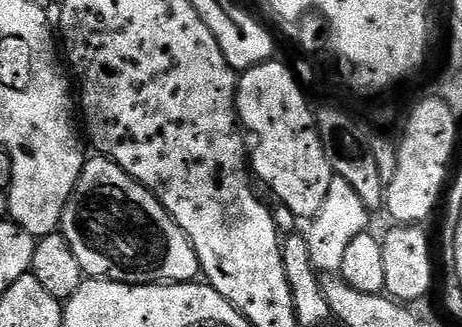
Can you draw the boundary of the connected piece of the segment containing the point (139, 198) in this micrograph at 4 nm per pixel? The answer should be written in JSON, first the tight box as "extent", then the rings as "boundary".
{"extent":[61,155,201,285],"boundary":[[[95,155],[84,162],[76,187],[64,207],[61,232],[69,247],[73,247],[73,255],[77,255],[84,274],[91,279],[120,281],[126,285],[166,285],[194,282],[201,273],[197,251],[193,251],[185,231],[181,231],[169,211],[165,211],[163,204],[144,185],[132,179],[110,157]]]}

